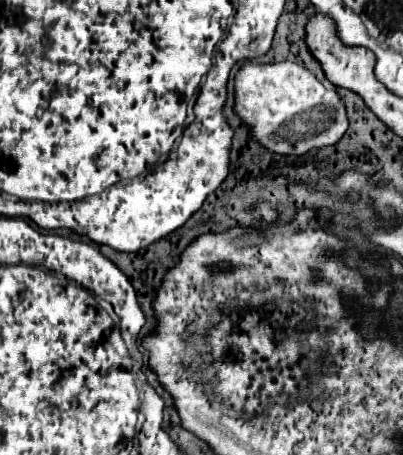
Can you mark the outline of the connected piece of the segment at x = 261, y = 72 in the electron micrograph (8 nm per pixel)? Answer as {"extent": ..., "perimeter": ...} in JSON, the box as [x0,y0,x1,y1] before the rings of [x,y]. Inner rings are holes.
{"extent":[234,62,348,156],"perimeter":[[[246,62],[234,78],[234,112],[242,124],[250,128],[250,138],[254,142],[282,156],[302,156],[314,148],[332,146],[348,128],[340,96],[324,88],[312,72],[294,62]]]}

